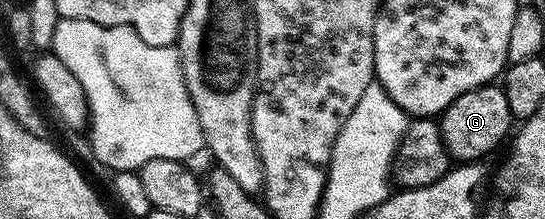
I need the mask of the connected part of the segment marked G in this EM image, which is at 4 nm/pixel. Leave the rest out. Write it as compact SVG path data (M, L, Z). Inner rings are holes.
M491 84L481 86L472 92L464 92L448 109L440 115L438 127L442 133L442 143L455 163L465 164L485 159L485 154L490 154L502 141L507 141L511 133L510 109L508 98L504 96L501 85ZM506 133L507 138L506 138ZM506 138L506 139L505 139Z

